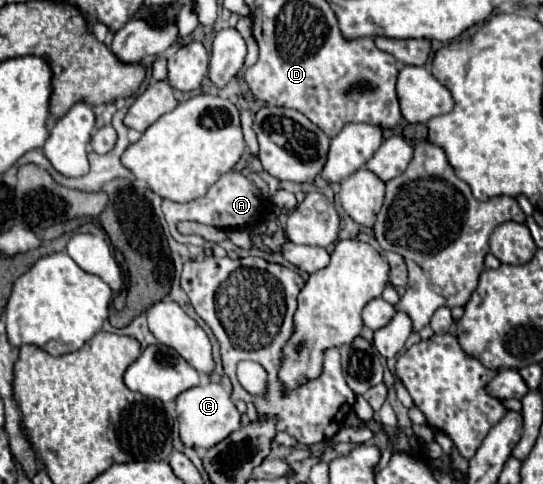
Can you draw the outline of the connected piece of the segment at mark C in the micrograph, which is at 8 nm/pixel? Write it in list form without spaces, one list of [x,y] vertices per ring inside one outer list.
[[[205,383],[183,391],[177,399],[177,421],[179,421],[179,435],[185,447],[193,449],[209,449],[229,437],[233,431],[241,427],[241,415],[231,401],[229,393],[219,383]]]

